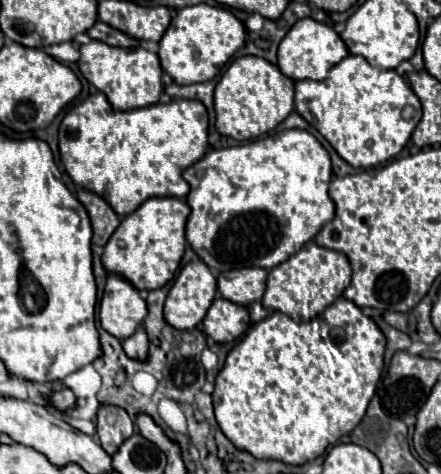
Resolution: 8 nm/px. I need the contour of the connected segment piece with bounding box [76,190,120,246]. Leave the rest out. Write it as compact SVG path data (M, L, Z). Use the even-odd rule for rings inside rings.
M80 190L78 200L82 202L82 206L86 208L92 228L94 228L94 236L92 236L92 244L94 246L104 246L112 232L118 228L120 218L118 214L110 208L110 204L106 204L106 200L102 200L98 194L88 192L88 190Z

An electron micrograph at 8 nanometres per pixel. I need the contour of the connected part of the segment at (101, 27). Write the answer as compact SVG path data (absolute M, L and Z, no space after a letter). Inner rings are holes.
M98 20L90 30L88 30L88 36L94 38L94 40L100 40L100 42L106 42L110 46L118 46L118 48L136 48L140 46L140 42L112 26L108 26L106 22Z

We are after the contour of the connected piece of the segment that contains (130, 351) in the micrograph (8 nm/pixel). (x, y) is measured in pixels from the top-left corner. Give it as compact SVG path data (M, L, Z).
M140 326L132 336L122 340L122 346L124 346L124 352L130 358L144 360L146 354L148 354L148 336L146 336L146 330Z

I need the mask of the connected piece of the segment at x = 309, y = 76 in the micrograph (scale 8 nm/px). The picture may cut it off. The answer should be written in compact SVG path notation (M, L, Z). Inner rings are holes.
M314 18L298 20L278 46L278 68L292 80L324 80L332 66L348 56L348 48L336 30Z

